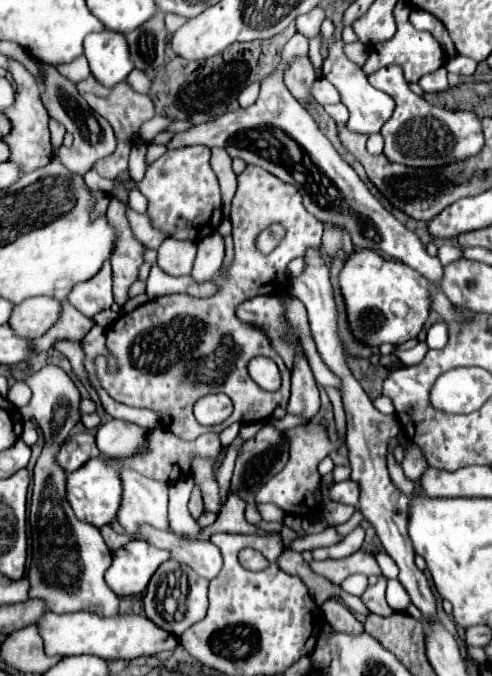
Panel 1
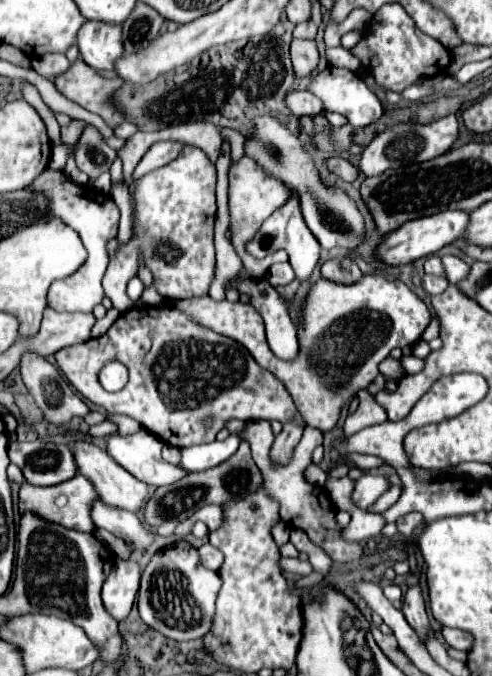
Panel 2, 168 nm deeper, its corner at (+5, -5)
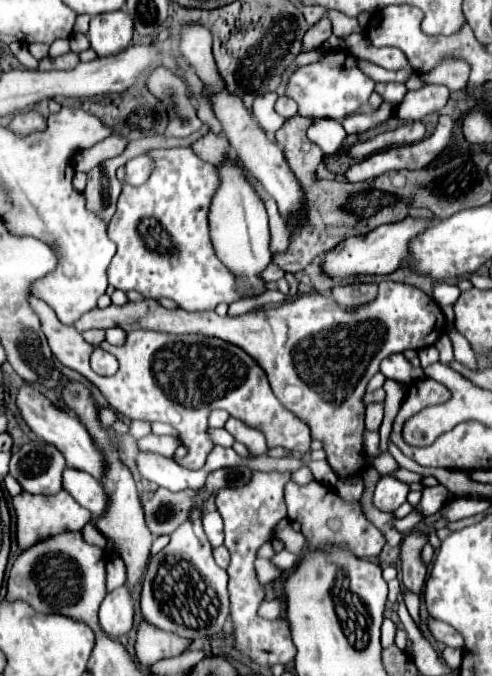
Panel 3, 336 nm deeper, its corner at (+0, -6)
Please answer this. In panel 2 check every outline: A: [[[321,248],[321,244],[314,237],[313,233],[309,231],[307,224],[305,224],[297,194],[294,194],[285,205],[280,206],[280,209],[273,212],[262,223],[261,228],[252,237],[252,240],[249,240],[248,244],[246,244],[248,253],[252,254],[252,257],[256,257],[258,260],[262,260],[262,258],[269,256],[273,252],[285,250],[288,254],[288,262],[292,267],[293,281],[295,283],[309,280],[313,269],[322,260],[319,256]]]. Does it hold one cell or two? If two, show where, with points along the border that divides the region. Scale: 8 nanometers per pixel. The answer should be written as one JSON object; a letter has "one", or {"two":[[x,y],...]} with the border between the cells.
{"A":"one"}

